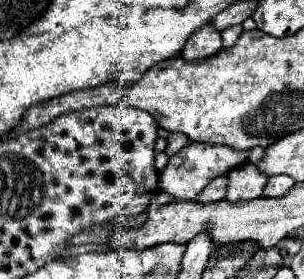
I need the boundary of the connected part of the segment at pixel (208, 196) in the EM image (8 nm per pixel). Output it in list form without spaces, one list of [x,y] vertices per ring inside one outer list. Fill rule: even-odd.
[[[219,176],[217,180],[213,180],[195,200],[197,202],[205,202],[205,204],[209,204],[209,202],[217,202],[217,200],[221,200],[223,198],[223,194],[225,194],[225,188],[227,188],[227,178],[225,176]]]

